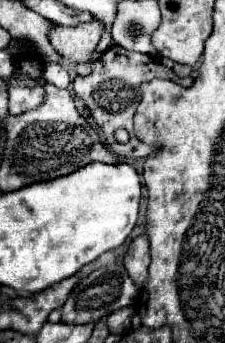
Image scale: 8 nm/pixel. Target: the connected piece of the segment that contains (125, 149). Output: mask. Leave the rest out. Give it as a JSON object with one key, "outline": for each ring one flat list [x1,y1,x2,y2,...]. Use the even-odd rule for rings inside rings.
{"outline":[[110,46,96,60,90,76,86,76,86,78,76,76,76,80,74,80,76,82,76,96,82,98,82,102,90,110,92,118,104,130,104,136,108,140,108,148,112,152,116,152,120,158,140,158,140,156,148,156,156,150,156,146,148,146,148,144,144,144,132,136,132,116,140,104,140,84,144,84,156,76,170,78,176,84,182,84,182,78,178,78,170,68,166,68,164,64,154,60,152,56,130,52,130,50,124,50,122,46],[118,128,126,128,130,132,130,140,126,144,116,142,114,132]]}

